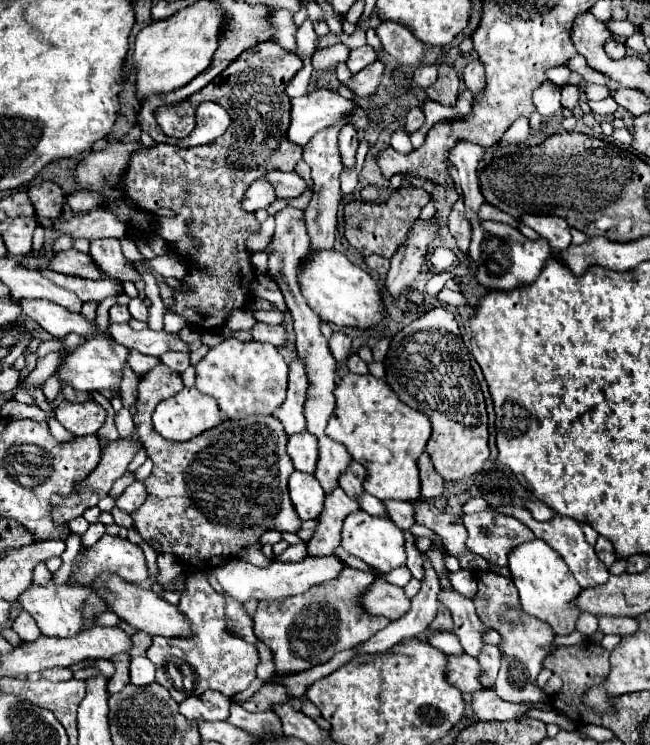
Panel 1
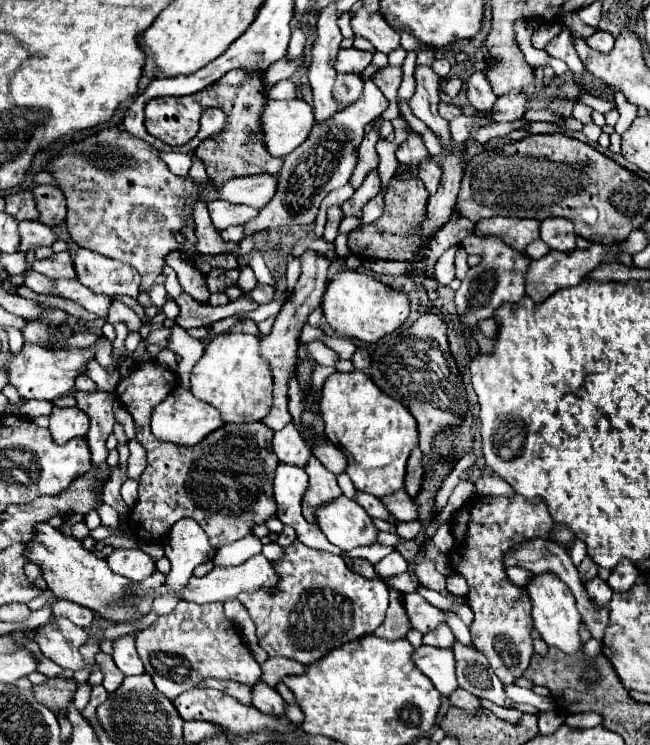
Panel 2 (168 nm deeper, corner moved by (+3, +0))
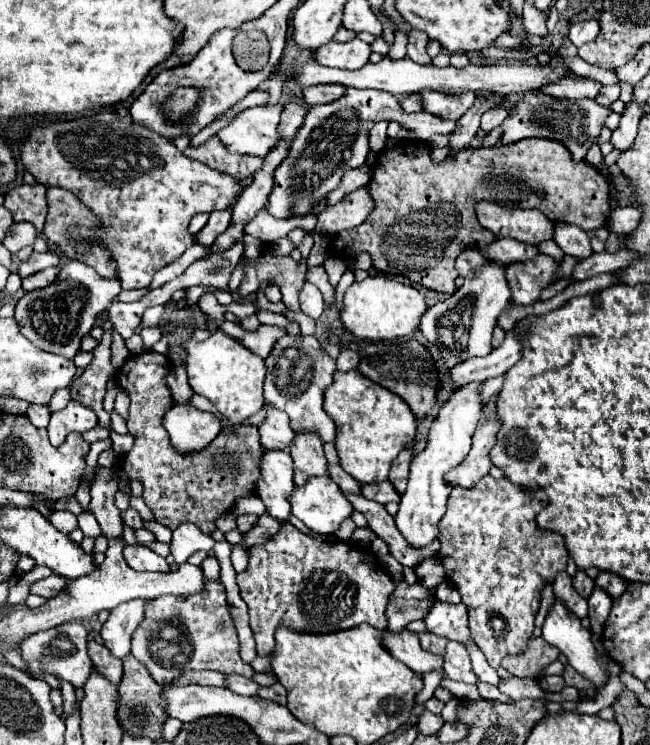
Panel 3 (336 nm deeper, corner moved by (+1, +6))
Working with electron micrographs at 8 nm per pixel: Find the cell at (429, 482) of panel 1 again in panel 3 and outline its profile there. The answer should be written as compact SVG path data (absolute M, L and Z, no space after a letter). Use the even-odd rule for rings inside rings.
M412 448L404 450L398 454L398 458L392 464L390 476L388 480L396 486L398 494L402 494L406 490L406 482L408 482L408 472L410 472L410 460L412 460Z

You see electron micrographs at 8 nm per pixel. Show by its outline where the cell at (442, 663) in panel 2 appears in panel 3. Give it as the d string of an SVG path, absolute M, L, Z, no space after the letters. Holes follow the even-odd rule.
M384 630L382 646L396 660L404 662L416 674L424 674L424 672L430 672L430 670L442 670L442 658L434 658L434 654L426 654L426 650L420 648L420 640L418 640L416 632Z

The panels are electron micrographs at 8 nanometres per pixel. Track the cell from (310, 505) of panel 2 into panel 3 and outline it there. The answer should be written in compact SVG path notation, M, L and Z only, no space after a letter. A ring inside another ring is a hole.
M300 432L288 446L294 460L294 482L300 486L310 476L326 474L326 458L322 452L322 440L314 432Z

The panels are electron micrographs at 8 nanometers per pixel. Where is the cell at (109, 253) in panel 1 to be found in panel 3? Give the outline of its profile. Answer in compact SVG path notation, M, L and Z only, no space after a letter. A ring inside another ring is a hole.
M64 262L58 278L40 290L26 292L14 312L14 320L20 332L40 350L74 358L80 352L80 340L92 330L96 316L108 308L108 304L120 294L118 280L102 280L84 262Z

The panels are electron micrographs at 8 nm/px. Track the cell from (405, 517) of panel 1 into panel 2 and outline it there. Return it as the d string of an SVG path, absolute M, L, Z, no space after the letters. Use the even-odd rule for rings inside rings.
M358 492L356 494L356 502L360 506L364 506L364 510L372 516L372 518L380 518L380 520L388 520L392 524L396 524L398 520L388 512L388 508L384 506L384 502L378 498L378 496L368 496L364 492Z

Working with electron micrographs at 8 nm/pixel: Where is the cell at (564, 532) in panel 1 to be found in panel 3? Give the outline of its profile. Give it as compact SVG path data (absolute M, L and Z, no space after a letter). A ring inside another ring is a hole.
M594 588L592 596L590 596L590 600L588 600L588 608L590 608L588 618L590 618L590 630L592 630L594 634L598 634L598 636L602 634L604 622L606 622L608 614L610 614L610 606L612 606L612 600L610 600L602 590Z

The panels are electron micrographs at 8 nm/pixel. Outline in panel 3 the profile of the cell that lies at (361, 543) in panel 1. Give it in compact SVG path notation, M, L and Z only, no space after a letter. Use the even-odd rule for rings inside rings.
M312 476L304 486L296 486L288 498L292 514L316 534L334 534L340 522L352 516L352 506L338 484L328 476Z

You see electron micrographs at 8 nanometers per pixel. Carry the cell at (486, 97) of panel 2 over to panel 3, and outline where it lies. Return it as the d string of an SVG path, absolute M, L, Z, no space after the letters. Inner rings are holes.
M506 108L502 110L488 110L484 116L482 116L482 122L480 122L480 128L484 132L492 132L496 126L500 126L504 122L504 116L508 114Z

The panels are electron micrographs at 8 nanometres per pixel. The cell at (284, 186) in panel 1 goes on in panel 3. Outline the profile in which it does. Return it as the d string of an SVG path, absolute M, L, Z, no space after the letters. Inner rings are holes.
M102 110L78 116L74 120L36 124L30 128L28 138L18 148L24 168L34 174L38 184L70 190L86 206L90 206L94 214L100 216L104 230L98 232L96 238L118 262L118 280L124 290L146 288L160 268L180 258L184 250L194 244L194 236L188 232L188 224L194 214L224 210L240 190L240 182L234 182L234 178L228 174L186 158L174 146L174 142L150 128L134 124L128 110Z

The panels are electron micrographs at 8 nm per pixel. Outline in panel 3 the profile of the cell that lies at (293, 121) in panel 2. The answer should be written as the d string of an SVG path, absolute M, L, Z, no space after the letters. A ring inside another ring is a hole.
M282 104L254 106L238 114L228 126L218 130L220 142L232 154L266 156L274 142L278 142L278 120Z

